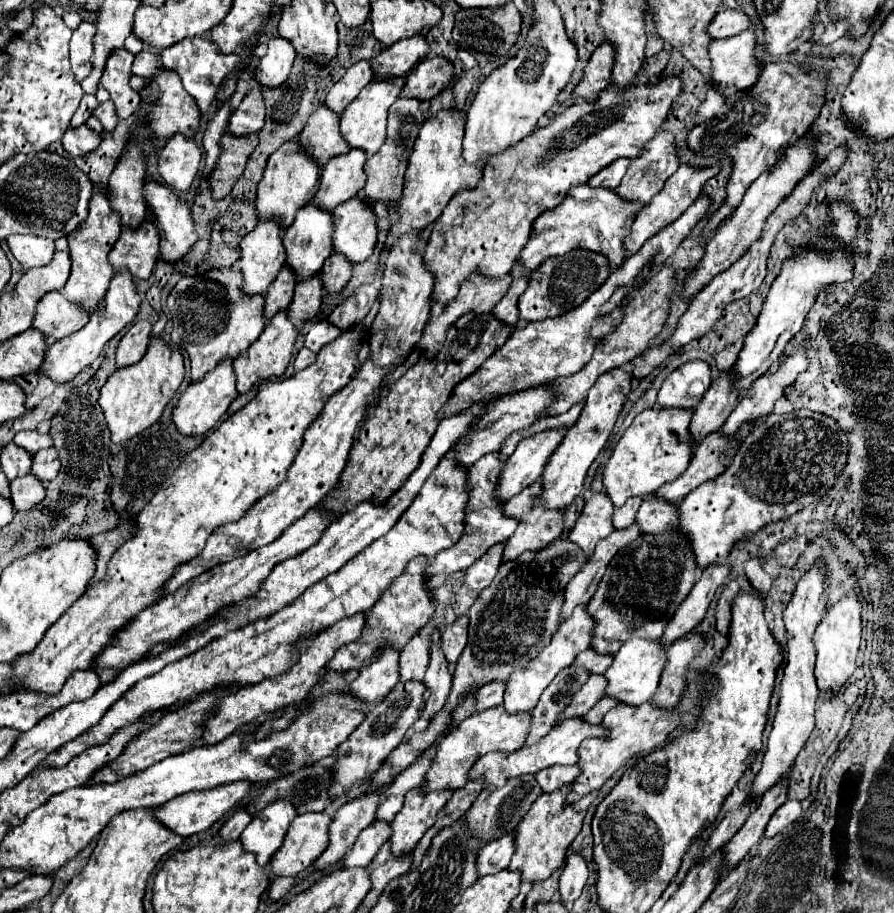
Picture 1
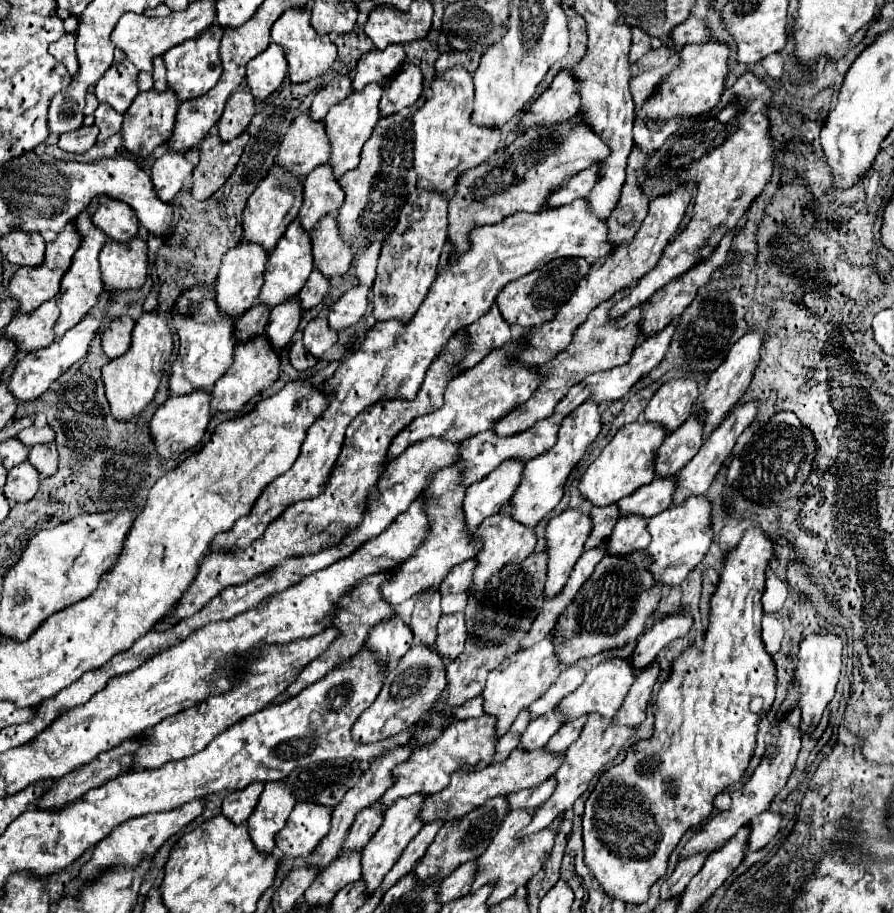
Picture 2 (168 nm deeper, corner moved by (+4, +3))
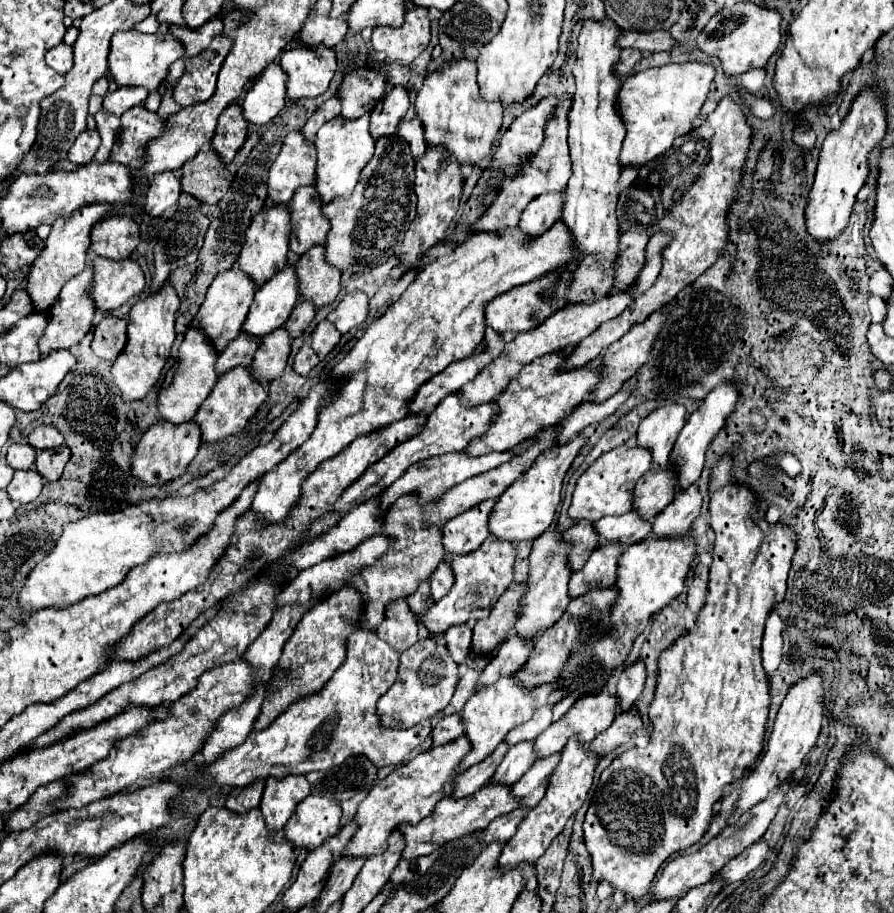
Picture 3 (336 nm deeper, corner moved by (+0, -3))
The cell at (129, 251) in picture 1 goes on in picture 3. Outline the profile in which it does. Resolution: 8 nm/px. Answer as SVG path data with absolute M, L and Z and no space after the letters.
M101 256L91 258L93 266L93 286L89 298L97 310L113 312L129 298L139 296L145 286L145 276L139 264L131 260L113 262Z

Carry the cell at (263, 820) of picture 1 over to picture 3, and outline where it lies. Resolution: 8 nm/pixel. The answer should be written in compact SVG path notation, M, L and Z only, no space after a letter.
M269 776L265 780L265 790L261 798L261 812L269 830L279 830L287 824L295 806L311 794L311 784L305 776L283 776L277 780Z

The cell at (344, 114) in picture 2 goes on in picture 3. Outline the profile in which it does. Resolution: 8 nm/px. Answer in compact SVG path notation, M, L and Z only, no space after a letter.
M361 116L359 120L329 120L317 132L315 148L317 148L317 172L315 172L315 190L319 194L321 204L329 204L335 198L351 196L361 170L373 156L375 140L369 134L369 116Z

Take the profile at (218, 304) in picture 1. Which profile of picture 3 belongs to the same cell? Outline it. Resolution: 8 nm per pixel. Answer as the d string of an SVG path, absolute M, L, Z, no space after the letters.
M189 328L185 334L183 344L179 346L179 354L177 354L177 364L173 368L173 372L167 374L167 378L161 384L159 390L159 398L157 398L157 408L159 414L171 422L171 424L183 424L183 422L191 422L191 418L195 416L199 404L209 396L211 388L215 386L215 382L219 380L215 376L215 360L217 360L217 352L211 346L211 342L197 330L197 328Z

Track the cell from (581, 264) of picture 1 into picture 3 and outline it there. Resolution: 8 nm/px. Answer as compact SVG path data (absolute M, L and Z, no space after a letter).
M551 272L547 276L541 276L533 282L527 282L523 286L517 286L497 298L491 300L491 304L485 306L485 324L493 328L495 332L527 332L531 328L537 328L545 318L555 314L563 304L563 296L569 288L571 272Z

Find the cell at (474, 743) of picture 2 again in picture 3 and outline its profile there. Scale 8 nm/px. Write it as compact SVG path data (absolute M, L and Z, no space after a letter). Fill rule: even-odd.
M459 714L445 716L443 720L439 720L435 724L435 728L431 732L433 746L437 746L437 748L431 748L431 750L419 754L417 758L409 760L407 764L395 768L385 780L377 782L369 790L367 798L357 808L355 822L359 828L343 850L345 858L371 858L371 856L383 854L385 840L397 826L417 824L427 814L431 814L431 808L435 808L435 804L443 796L451 794L451 788L453 788L451 784L457 776L455 770L457 770L459 762L463 760L463 756L471 750L471 746L467 744L467 738L461 734L463 734L463 724L459 722ZM441 744L445 744L445 746L441 746Z

